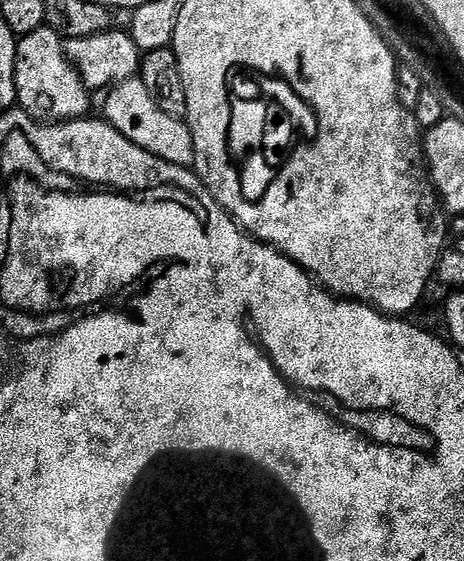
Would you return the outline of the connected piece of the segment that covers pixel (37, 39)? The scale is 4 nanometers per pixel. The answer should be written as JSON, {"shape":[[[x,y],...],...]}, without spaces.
{"shape":[[[47,26],[19,37],[16,41],[16,98],[19,107],[41,122],[67,122],[89,115],[90,90],[64,52],[59,32]]]}

